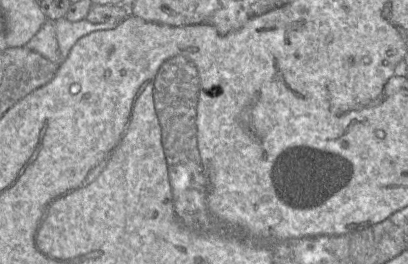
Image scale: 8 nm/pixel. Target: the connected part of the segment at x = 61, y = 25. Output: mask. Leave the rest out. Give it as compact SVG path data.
M66 18L55 20L54 25L61 59L67 58L73 45L82 36L93 31L114 29L118 24L118 21L91 23L86 19L77 22L70 22Z

